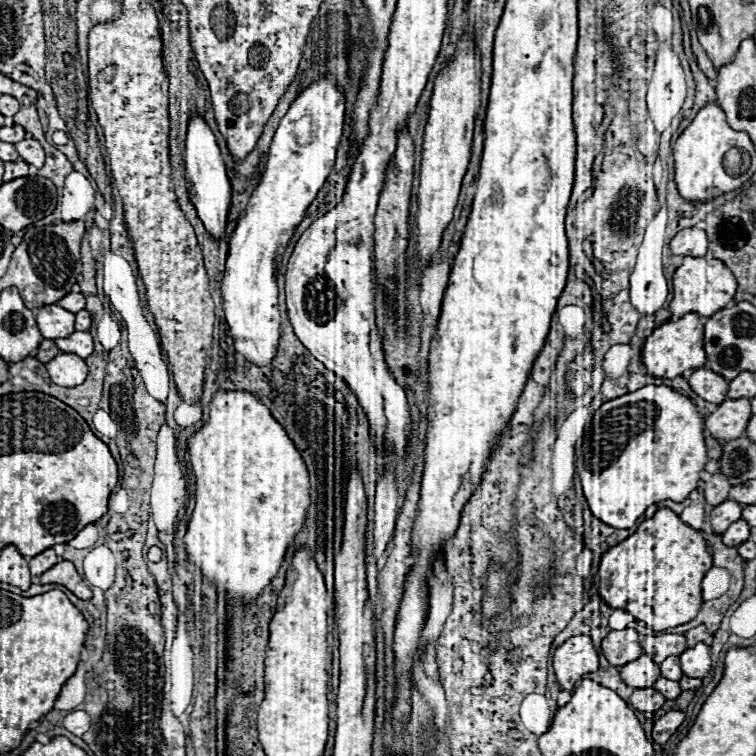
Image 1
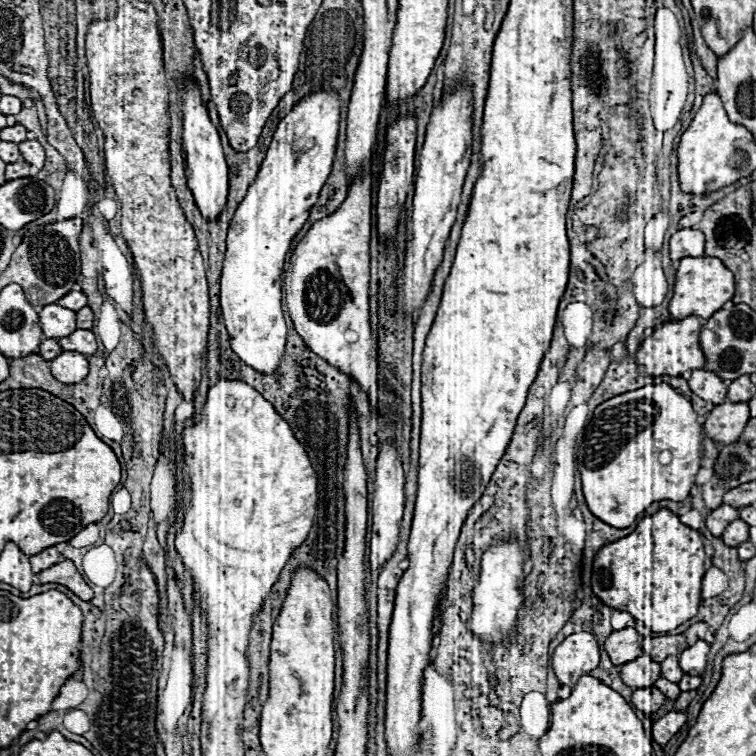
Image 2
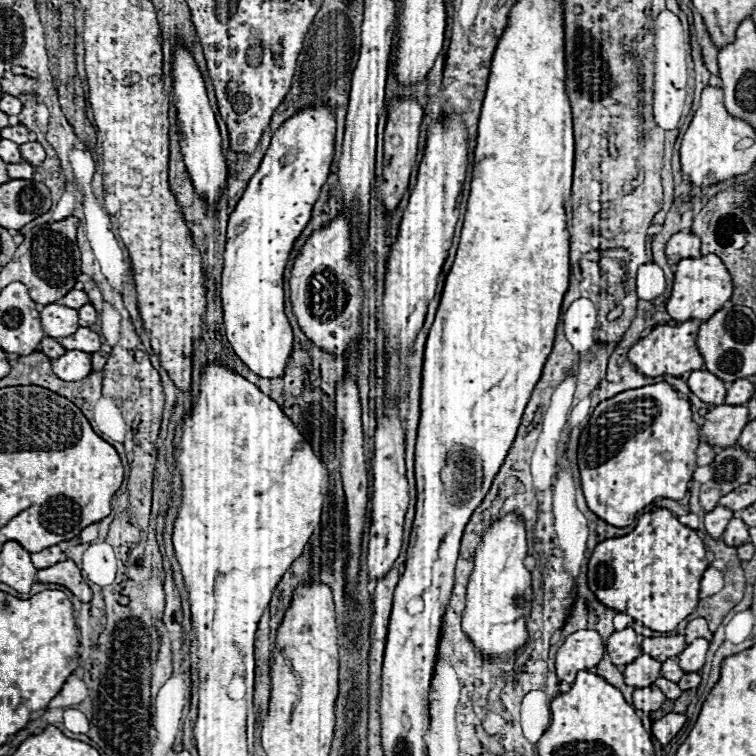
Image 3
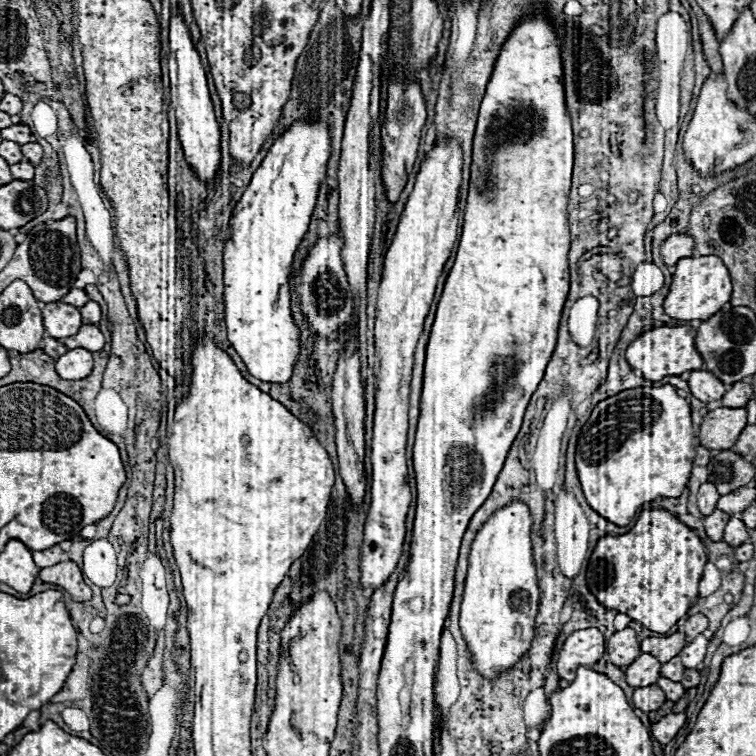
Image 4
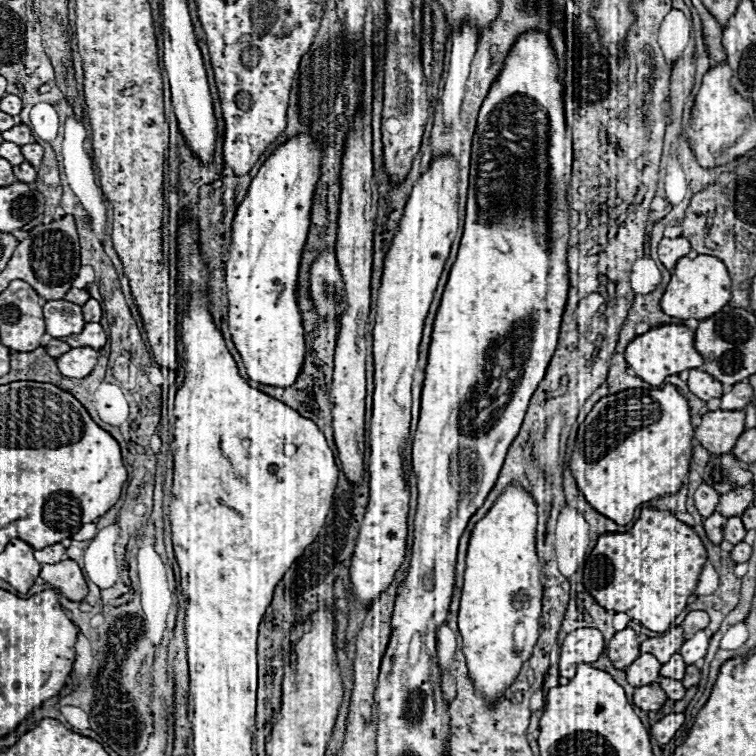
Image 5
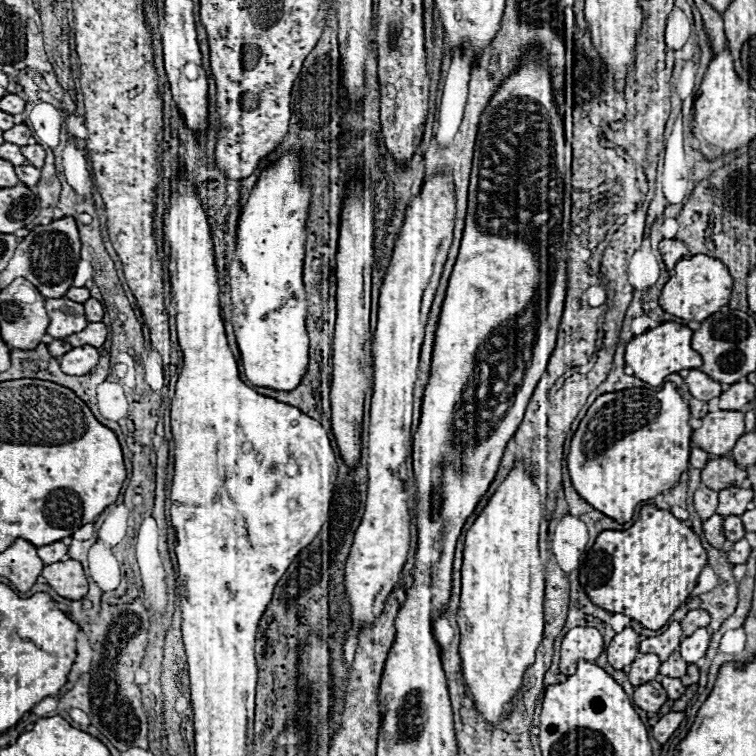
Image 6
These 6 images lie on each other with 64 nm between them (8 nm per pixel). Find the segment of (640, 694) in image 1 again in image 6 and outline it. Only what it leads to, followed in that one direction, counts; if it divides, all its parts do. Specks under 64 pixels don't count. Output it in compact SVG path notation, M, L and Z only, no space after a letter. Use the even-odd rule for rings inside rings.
M656 680L638 686L634 692L634 704L644 712L658 712L666 700L668 700L666 690Z

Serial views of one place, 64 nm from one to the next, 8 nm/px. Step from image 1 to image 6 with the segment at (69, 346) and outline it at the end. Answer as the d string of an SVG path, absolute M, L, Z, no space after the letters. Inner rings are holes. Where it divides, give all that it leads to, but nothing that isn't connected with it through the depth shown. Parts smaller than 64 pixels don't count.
M90 322L82 332L76 332L72 336L68 336L68 342L74 348L80 346L80 344L92 344L94 348L100 348L104 344L104 340L106 340L106 334L108 334L106 324L102 324L102 322Z

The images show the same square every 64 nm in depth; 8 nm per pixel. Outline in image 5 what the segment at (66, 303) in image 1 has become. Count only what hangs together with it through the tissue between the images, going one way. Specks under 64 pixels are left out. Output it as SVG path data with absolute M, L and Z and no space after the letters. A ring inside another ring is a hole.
M70 288L68 292L66 292L66 296L64 296L68 302L74 302L74 304L84 304L84 300L88 300L90 298L90 294L88 294L88 290L78 290L78 288Z

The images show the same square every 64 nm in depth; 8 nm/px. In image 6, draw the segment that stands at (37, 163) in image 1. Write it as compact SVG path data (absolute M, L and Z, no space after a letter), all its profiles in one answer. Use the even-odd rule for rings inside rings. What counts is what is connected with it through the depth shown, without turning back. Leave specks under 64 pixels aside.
M40 144L34 146L22 146L22 154L26 156L28 164L32 164L34 168L42 168L44 166L44 148Z

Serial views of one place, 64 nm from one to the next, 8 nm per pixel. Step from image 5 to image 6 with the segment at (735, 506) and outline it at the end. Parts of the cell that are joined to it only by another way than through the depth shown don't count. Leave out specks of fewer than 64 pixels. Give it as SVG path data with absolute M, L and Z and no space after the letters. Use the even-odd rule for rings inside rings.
M728 488L720 490L720 504L718 504L718 514L720 516L742 516L746 512L748 502L752 502L752 490L742 490L742 488Z

